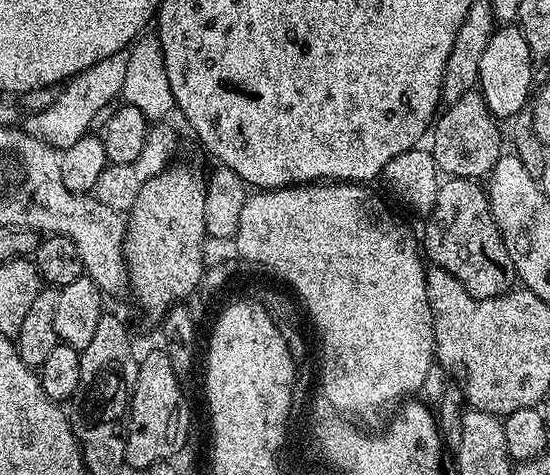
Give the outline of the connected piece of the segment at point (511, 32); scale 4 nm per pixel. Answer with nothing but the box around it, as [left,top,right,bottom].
[478,27,534,118]

